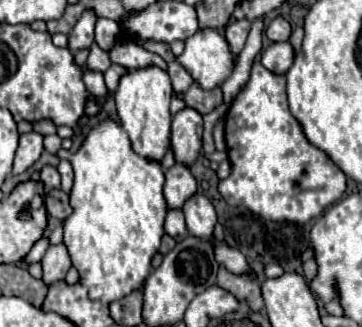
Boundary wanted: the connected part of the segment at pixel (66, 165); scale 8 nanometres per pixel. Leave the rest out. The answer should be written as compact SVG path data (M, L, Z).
M63 159L57 169L59 169L59 173L61 173L61 189L63 189L65 193L69 193L71 187L73 187L73 167L71 167L71 163L69 163L67 159Z

